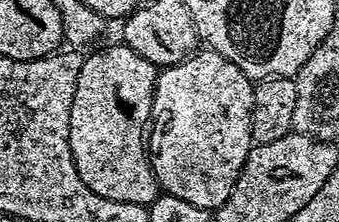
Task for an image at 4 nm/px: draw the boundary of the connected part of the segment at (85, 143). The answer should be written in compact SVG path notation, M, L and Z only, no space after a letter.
M117 42L102 52L93 52L82 59L75 98L71 102L69 145L75 170L79 170L79 178L83 178L85 185L95 190L99 198L148 206L159 195L159 185L153 168L149 165L147 151L147 125L153 114L153 95L158 73L157 65L143 58L143 54L128 48L123 42Z

